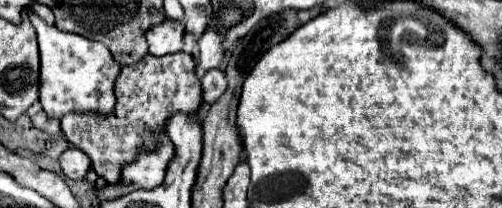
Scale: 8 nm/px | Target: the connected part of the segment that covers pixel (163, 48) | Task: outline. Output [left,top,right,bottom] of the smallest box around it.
[146,21,184,56]

